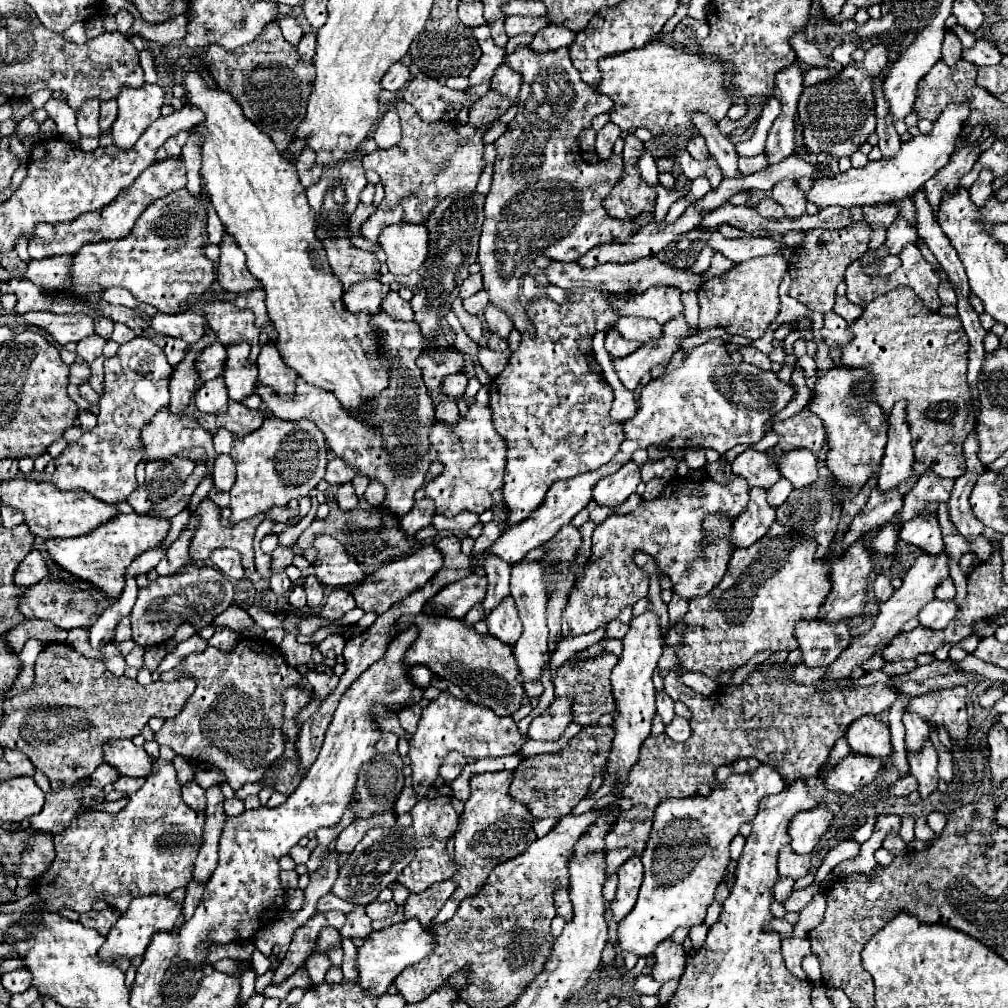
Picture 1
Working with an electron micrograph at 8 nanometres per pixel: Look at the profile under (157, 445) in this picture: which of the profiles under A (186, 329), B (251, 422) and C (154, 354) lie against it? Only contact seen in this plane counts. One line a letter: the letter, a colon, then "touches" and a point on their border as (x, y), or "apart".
A: apart
B: touches (209, 431)
C: touches (145, 425)

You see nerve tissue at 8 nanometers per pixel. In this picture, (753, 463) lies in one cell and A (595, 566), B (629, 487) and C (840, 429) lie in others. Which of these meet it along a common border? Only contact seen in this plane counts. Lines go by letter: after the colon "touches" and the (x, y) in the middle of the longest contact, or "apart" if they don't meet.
A: touches (743, 478)
B: apart
C: apart

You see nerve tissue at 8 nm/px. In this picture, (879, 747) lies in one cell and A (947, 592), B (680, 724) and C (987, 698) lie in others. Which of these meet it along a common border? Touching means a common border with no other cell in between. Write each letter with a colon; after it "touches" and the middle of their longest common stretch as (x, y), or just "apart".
A: apart
B: apart
C: apart

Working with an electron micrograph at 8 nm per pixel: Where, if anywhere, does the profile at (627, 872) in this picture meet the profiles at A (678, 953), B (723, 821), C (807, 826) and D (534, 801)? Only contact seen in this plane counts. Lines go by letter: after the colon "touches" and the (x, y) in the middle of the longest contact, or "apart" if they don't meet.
A: apart
B: touches (638, 890)
C: apart
D: apart

